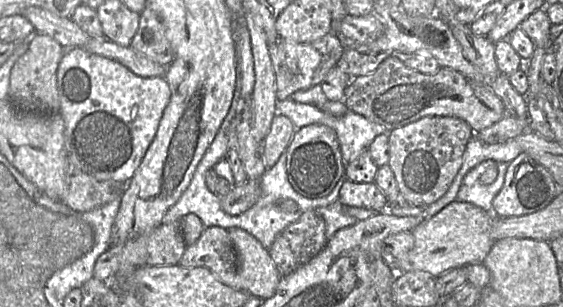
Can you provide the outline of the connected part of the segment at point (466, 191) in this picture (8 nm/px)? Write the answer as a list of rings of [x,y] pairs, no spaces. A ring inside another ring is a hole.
[[[485,160],[477,164],[464,176],[456,201],[471,203],[487,212],[492,212],[492,202],[503,186],[507,167],[506,162],[496,162],[494,160]],[[488,168],[497,169],[497,177],[493,183],[484,185],[480,176]]]

